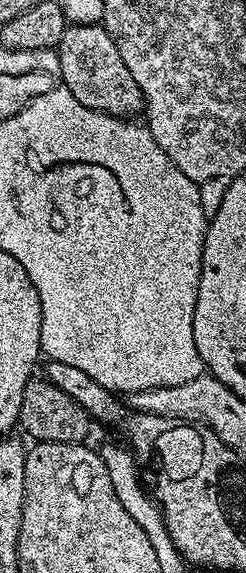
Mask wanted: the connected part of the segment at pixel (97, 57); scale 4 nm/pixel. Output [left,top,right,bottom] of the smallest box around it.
[58,26,145,119]

